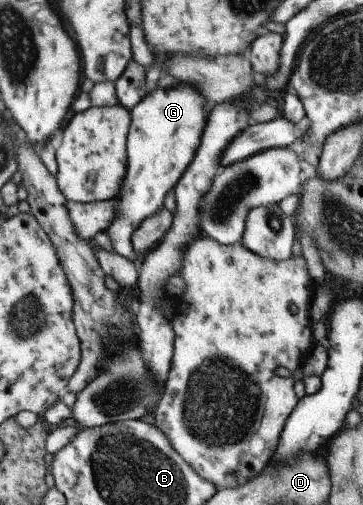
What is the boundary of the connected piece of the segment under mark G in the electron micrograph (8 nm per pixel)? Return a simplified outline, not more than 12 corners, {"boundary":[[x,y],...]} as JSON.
{"boundary":[[190,86],[129,111],[124,177],[105,229],[128,261],[132,230],[162,208],[204,126]]}

